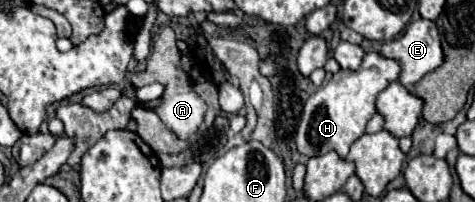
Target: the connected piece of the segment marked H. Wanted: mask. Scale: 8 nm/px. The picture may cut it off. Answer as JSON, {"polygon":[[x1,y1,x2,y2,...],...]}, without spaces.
{"polygon":[[367,53,361,67,357,71,341,69,333,75,333,79,321,85,305,103,303,115,297,127,295,143,297,151,305,157,325,155,327,151,337,151,341,159,347,157,349,147,365,133,367,121,375,115,375,97,397,79,401,67,393,63,393,59,381,59,377,53]]}

